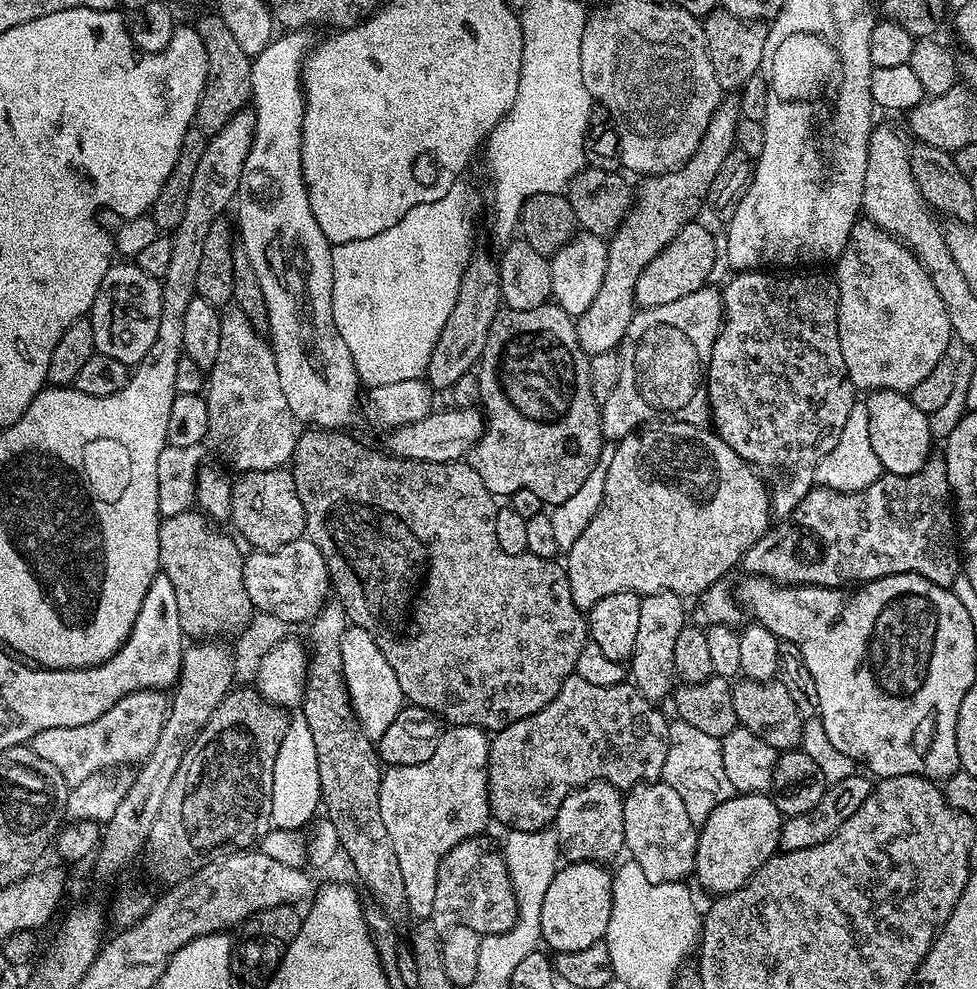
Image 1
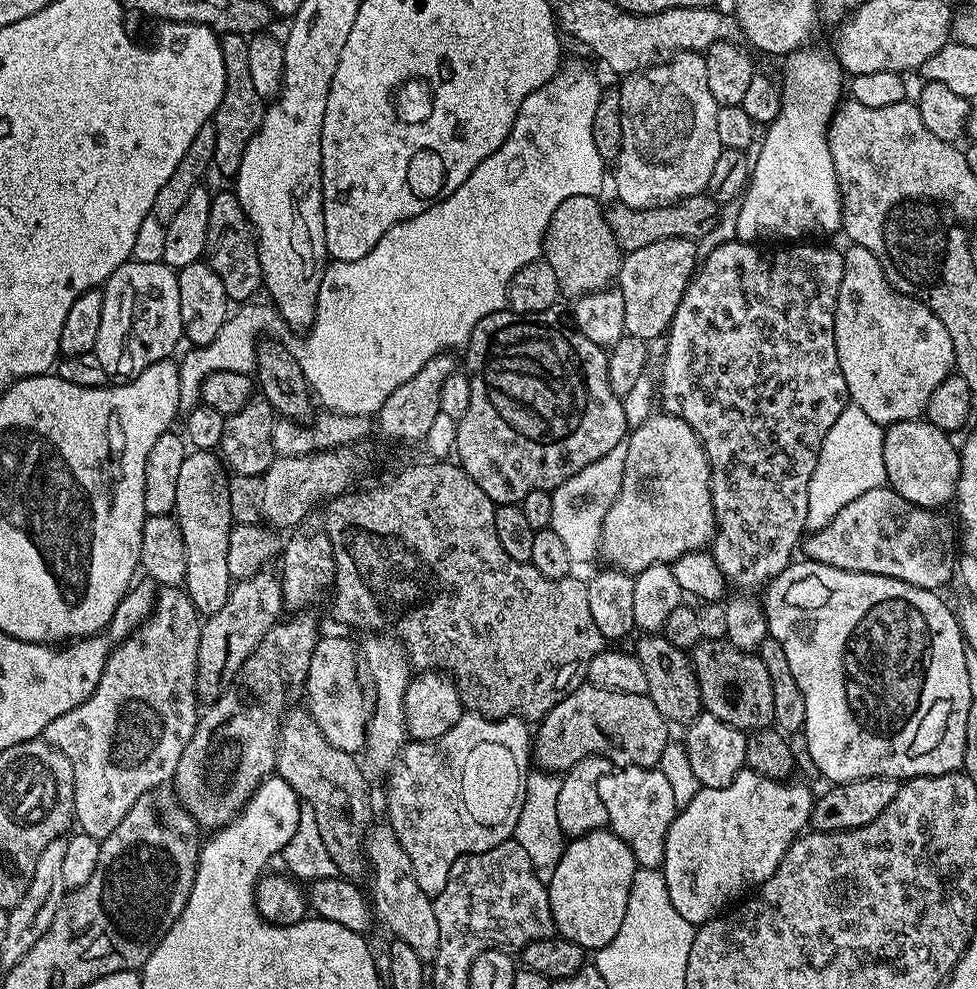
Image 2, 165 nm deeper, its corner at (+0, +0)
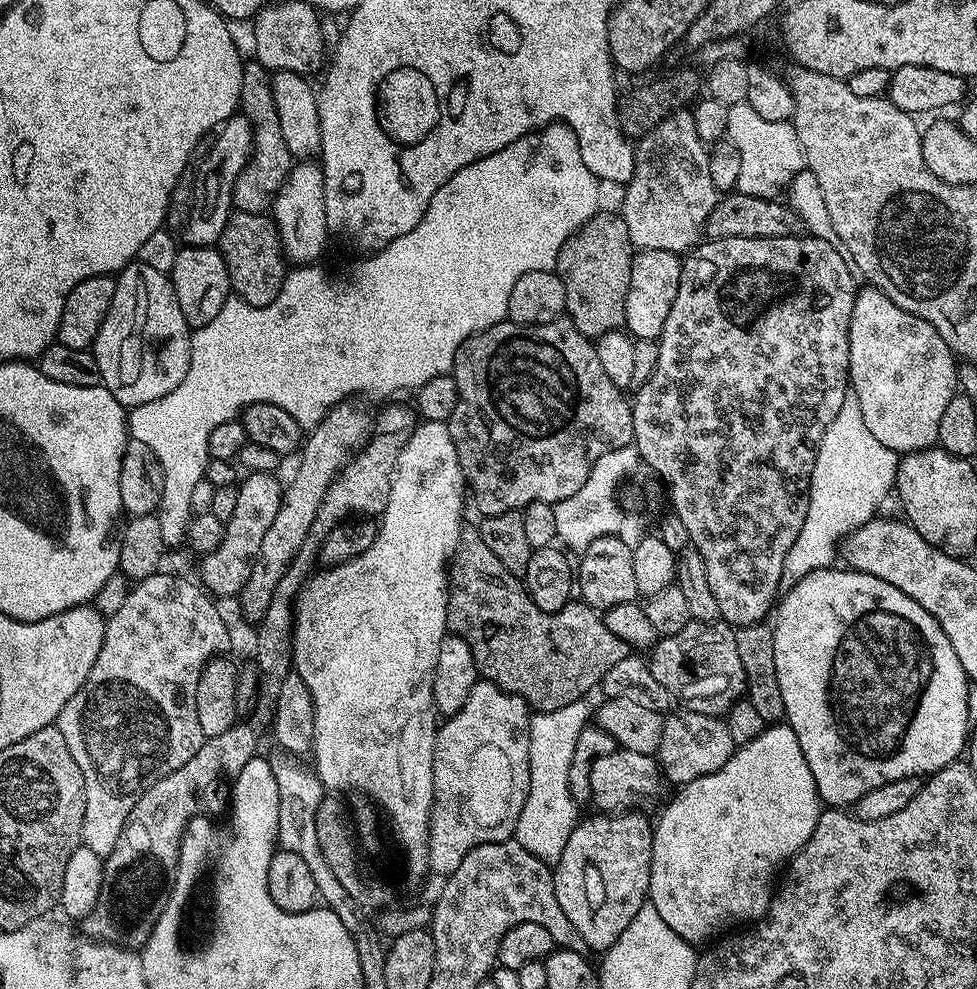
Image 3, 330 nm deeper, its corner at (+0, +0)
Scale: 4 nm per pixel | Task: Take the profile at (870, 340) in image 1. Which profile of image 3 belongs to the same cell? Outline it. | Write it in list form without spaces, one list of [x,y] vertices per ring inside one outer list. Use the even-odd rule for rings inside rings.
[[[871,286],[864,287],[857,291],[854,310],[850,314],[850,330],[848,331],[848,337],[850,338],[850,366],[848,367],[850,390],[858,398],[858,406],[862,406],[862,418],[866,421],[870,434],[874,434],[874,438],[878,438],[878,442],[882,442],[882,446],[894,450],[897,454],[921,452],[923,448],[931,448],[937,443],[938,425],[942,422],[942,413],[946,411],[950,398],[954,398],[958,394],[957,357],[950,350],[950,346],[946,346],[942,334],[938,334],[938,330],[934,330],[934,326],[930,322],[902,310],[902,306],[894,303],[882,290]]]

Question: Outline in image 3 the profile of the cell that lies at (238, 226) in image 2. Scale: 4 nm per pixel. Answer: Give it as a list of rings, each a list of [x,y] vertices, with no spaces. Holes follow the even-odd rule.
[[[233,211],[226,222],[226,230],[222,230],[218,247],[226,262],[232,292],[239,299],[245,300],[251,308],[261,308],[278,298],[286,275],[286,257],[275,223],[267,215]]]

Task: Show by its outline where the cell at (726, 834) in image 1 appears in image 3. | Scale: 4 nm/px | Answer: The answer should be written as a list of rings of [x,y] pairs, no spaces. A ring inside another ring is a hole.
[[[787,722],[769,723],[762,730],[762,734],[758,734],[750,742],[739,745],[720,770],[694,779],[689,784],[683,785],[677,792],[680,793],[664,809],[662,809],[663,807],[659,809],[660,817],[655,817],[654,820],[648,900],[654,906],[654,910],[658,910],[658,915],[666,922],[666,926],[670,926],[670,930],[674,930],[674,934],[678,934],[678,938],[682,938],[693,946],[700,946],[703,940],[715,941],[717,938],[723,937],[729,930],[751,925],[766,914],[768,904],[772,901],[774,881],[781,875],[782,869],[788,861],[795,856],[796,851],[807,842],[810,834],[814,834],[814,826],[818,826],[822,801],[814,786],[814,774],[810,774],[810,766],[806,766],[802,746],[798,746],[798,734],[794,734],[794,730]]]

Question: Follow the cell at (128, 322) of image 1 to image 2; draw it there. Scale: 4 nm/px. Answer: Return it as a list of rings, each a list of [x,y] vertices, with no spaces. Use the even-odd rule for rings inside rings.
[[[131,259],[114,274],[110,274],[108,281],[102,285],[102,322],[98,326],[98,342],[96,343],[96,357],[102,362],[102,370],[106,370],[109,381],[123,382],[138,378],[142,370],[154,366],[154,362],[169,359],[179,344],[182,344],[184,331],[182,330],[182,306],[178,298],[178,278],[176,272],[167,264],[161,262],[138,262]]]

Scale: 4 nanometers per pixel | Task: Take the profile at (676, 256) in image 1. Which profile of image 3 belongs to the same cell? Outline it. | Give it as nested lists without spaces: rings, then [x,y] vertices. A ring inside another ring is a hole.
[[[640,250],[633,255],[624,328],[636,340],[659,341],[662,326],[666,326],[666,317],[670,314],[670,306],[674,306],[674,298],[678,298],[678,282],[683,269],[681,257],[670,250]]]

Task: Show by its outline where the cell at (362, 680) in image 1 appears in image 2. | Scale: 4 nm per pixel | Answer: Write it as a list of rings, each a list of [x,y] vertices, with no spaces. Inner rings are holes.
[[[321,635],[312,651],[308,676],[302,685],[303,691],[308,691],[306,709],[318,724],[326,742],[353,754],[365,747],[370,719],[370,708],[364,705],[364,692],[356,677],[356,664],[358,668],[357,645],[355,648],[344,636]]]

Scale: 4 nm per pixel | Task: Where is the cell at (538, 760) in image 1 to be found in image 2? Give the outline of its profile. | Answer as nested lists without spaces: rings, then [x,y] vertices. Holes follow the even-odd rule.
[[[587,682],[566,694],[566,698],[539,721],[537,728],[540,729],[534,732],[531,759],[537,769],[553,774],[569,772],[587,756],[605,756],[616,768],[654,768],[670,741],[669,721],[658,714],[658,706],[654,706],[647,694],[602,690]]]

